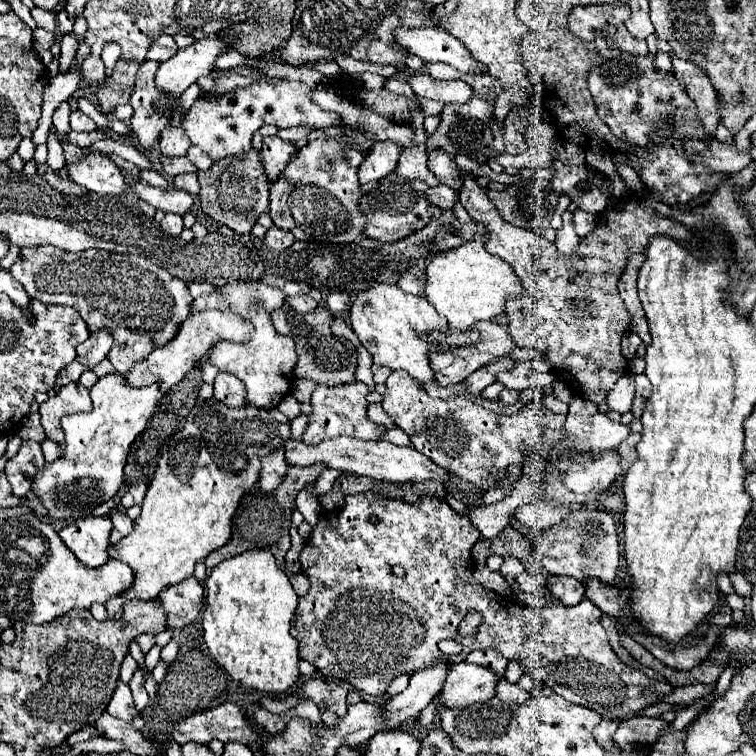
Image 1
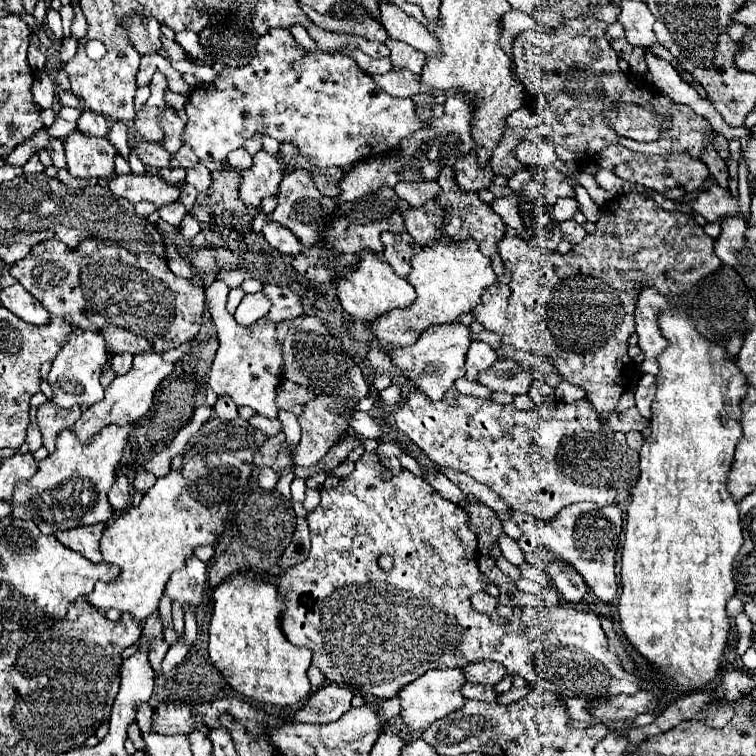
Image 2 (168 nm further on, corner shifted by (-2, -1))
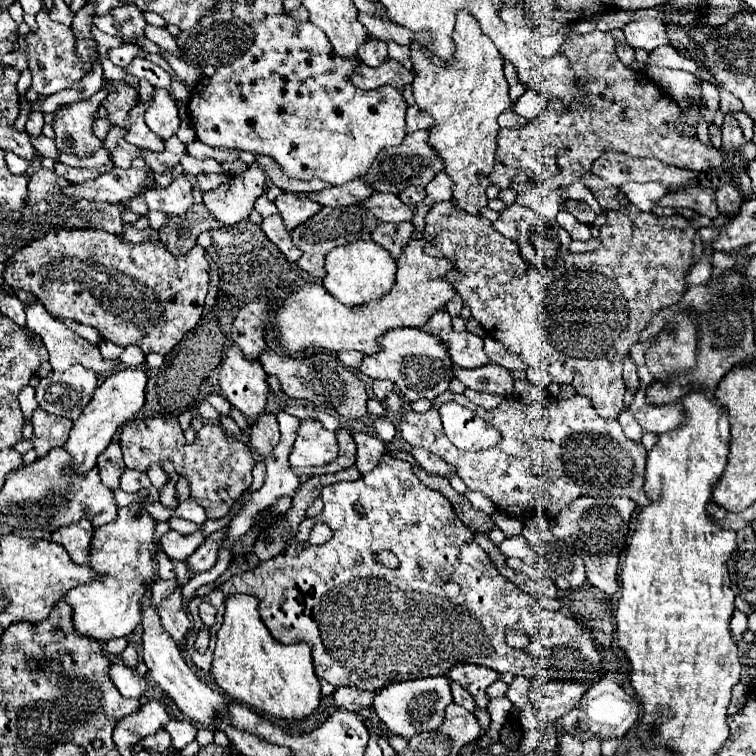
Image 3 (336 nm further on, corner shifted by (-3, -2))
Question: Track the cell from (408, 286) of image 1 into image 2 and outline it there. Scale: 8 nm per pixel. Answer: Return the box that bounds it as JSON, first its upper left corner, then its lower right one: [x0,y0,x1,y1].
[381,233,419,277]

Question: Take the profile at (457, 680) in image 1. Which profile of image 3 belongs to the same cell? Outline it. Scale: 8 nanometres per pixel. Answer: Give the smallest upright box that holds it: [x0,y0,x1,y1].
[372,676,452,740]

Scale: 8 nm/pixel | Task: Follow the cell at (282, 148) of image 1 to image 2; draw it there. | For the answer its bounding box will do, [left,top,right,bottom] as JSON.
[239,151,283,207]

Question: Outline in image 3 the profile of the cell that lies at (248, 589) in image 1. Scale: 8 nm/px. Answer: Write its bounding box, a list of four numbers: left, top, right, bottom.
[212,594,320,718]

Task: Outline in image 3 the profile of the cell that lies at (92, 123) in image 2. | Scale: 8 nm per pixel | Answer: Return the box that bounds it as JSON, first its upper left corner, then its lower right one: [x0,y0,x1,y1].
[94,106,112,140]

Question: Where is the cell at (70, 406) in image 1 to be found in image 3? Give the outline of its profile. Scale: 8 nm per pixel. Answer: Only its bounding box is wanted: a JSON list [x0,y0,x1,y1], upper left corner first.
[32,408,72,458]

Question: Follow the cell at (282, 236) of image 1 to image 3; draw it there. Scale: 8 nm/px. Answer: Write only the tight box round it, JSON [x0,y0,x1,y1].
[262,216,300,262]

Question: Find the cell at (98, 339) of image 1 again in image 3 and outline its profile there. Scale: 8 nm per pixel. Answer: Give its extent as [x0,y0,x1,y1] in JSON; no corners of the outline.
[36,364,98,420]

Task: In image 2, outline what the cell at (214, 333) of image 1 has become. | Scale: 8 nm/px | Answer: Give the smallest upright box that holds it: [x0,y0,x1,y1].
[73,353,173,445]

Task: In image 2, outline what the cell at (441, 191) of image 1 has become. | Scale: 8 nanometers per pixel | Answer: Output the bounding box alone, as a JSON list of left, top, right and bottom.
[395,181,439,207]

